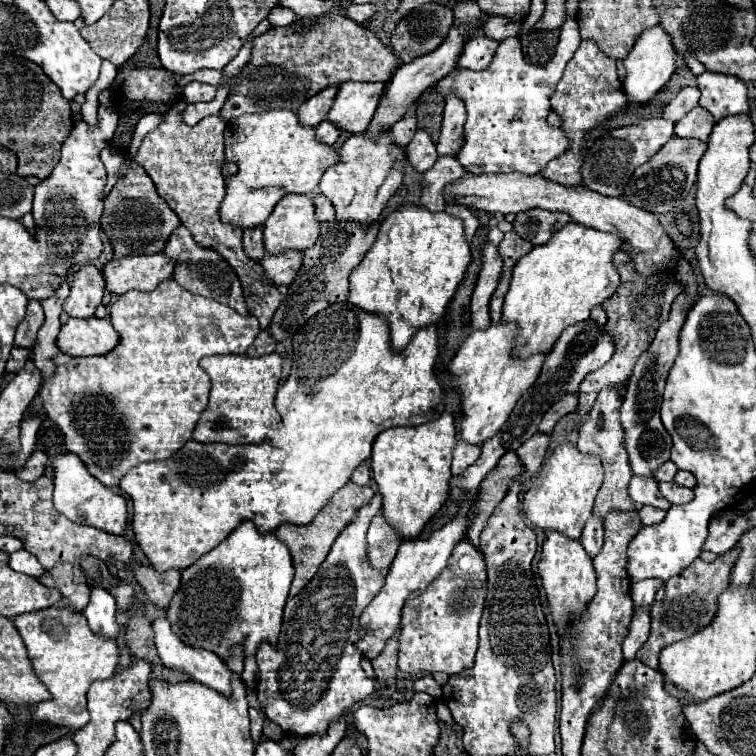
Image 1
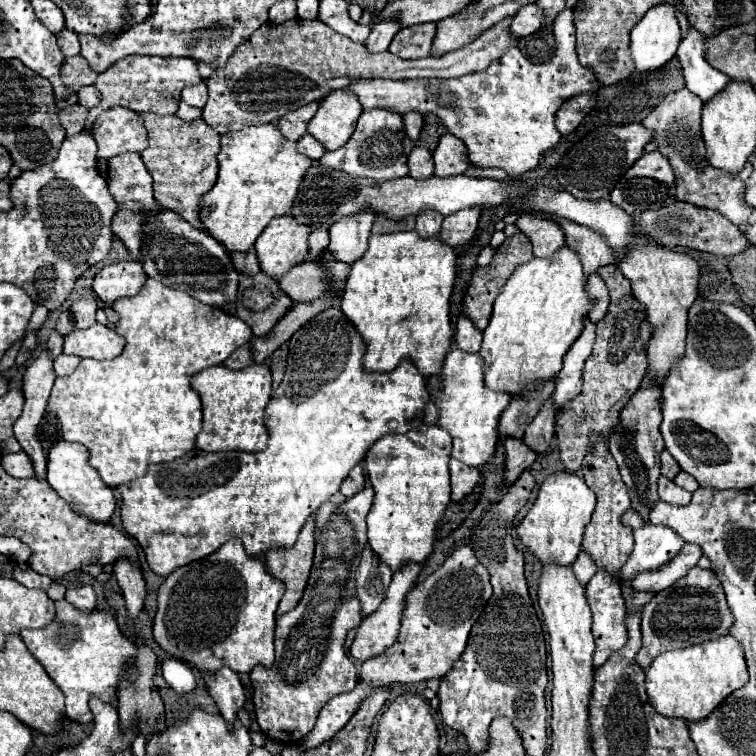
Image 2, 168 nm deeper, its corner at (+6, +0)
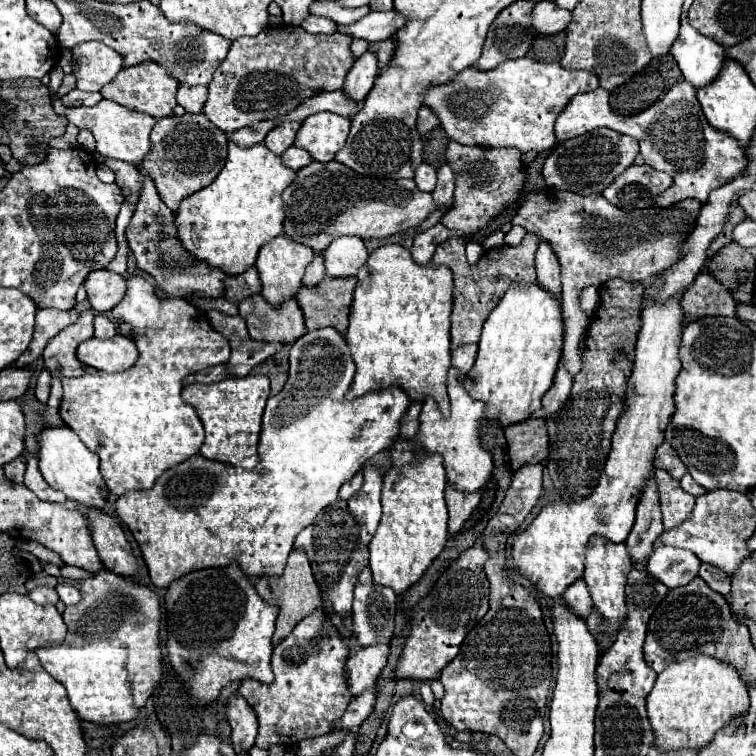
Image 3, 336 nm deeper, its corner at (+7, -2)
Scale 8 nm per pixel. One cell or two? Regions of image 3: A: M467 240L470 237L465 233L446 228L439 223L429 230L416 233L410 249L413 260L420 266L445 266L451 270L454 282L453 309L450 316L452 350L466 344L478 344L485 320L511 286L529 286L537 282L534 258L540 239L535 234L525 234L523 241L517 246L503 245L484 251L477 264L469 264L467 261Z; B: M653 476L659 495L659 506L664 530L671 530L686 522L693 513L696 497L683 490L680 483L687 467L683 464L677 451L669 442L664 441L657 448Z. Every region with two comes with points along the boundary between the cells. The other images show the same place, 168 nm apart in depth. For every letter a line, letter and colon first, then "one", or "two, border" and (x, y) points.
A: two, border (466, 240), (460, 237), (444, 239), (432, 253), (429, 263)
B: two, border (655, 469), (658, 467), (666, 469), (679, 481)

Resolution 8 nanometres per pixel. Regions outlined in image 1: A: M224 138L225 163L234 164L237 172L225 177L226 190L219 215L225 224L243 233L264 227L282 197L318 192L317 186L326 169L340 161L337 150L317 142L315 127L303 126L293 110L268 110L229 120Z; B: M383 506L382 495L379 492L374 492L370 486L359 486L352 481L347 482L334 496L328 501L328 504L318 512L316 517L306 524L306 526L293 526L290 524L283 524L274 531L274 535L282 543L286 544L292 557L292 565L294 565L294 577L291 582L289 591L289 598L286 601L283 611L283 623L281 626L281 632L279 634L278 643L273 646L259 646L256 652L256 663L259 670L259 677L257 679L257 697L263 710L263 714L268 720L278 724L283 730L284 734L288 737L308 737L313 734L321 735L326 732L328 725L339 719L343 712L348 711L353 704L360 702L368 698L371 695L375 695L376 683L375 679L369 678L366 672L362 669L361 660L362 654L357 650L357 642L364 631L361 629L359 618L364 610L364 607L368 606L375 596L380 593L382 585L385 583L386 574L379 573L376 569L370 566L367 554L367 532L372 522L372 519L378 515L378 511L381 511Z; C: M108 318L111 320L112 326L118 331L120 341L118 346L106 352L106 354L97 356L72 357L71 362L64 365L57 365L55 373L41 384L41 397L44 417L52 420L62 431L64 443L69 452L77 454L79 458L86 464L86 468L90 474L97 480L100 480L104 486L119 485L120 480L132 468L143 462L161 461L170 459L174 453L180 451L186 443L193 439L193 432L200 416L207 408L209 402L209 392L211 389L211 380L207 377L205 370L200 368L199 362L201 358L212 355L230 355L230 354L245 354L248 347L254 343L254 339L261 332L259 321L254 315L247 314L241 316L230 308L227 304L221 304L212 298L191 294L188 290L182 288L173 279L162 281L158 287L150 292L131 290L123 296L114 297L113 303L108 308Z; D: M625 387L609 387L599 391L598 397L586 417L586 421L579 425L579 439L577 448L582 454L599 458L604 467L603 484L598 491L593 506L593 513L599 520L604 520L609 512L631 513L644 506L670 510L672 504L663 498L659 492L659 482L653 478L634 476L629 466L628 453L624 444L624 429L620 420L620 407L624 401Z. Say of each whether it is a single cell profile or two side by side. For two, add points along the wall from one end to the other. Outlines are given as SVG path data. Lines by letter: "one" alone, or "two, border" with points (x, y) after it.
A: one
B: two, border (375, 492), (369, 502), (363, 504), (337, 534), (311, 578), (298, 593), (289, 597)
C: one
D: two, border (633, 475), (629, 479), (628, 493), (637, 508)

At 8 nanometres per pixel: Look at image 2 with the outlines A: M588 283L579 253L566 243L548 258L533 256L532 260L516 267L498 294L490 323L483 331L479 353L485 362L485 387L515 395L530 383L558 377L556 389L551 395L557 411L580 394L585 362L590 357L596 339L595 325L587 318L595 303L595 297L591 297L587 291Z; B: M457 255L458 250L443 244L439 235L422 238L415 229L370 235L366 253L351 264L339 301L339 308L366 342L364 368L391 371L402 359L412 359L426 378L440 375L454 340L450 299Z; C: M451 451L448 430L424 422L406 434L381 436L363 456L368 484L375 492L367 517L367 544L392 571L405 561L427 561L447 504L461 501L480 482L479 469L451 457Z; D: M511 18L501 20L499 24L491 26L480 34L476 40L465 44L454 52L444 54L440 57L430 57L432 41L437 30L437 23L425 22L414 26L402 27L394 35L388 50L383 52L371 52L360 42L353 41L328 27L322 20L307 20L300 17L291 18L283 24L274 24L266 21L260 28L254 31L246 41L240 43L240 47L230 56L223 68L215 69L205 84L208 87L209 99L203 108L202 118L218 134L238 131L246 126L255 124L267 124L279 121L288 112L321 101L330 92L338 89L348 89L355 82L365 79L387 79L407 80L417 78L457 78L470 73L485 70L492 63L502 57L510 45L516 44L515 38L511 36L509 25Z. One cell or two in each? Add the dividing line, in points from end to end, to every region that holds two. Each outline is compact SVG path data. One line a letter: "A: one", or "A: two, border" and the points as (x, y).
A: two, border (586, 316), (583, 329), (562, 358), (562, 367), (556, 374), (557, 376)
B: one
C: two, border (450, 456), (448, 473), (450, 477), (451, 500)
D: two, border (387, 50), (403, 58), (428, 56)

